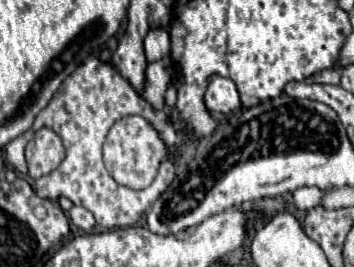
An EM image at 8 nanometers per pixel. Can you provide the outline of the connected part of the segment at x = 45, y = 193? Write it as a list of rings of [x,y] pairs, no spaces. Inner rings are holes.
[[[89,55],[59,87],[59,91],[53,95],[53,99],[47,103],[47,107],[35,117],[33,127],[49,127],[53,129],[63,145],[65,145],[65,159],[52,173],[35,180],[34,190],[42,199],[57,201],[59,195],[71,199],[75,205],[83,205],[89,209],[97,221],[99,229],[115,229],[115,227],[133,227],[141,221],[143,213],[151,207],[151,203],[169,187],[169,183],[175,177],[175,165],[165,159],[161,163],[161,169],[155,177],[155,181],[143,189],[135,191],[123,185],[117,185],[113,177],[107,173],[103,159],[101,159],[101,147],[105,143],[105,135],[109,127],[119,121],[125,115],[143,115],[147,121],[153,123],[153,127],[161,133],[163,141],[173,147],[175,145],[175,129],[171,123],[167,123],[165,111],[153,109],[131,85],[127,79],[121,77],[121,73],[109,65],[103,63],[99,57]]]

